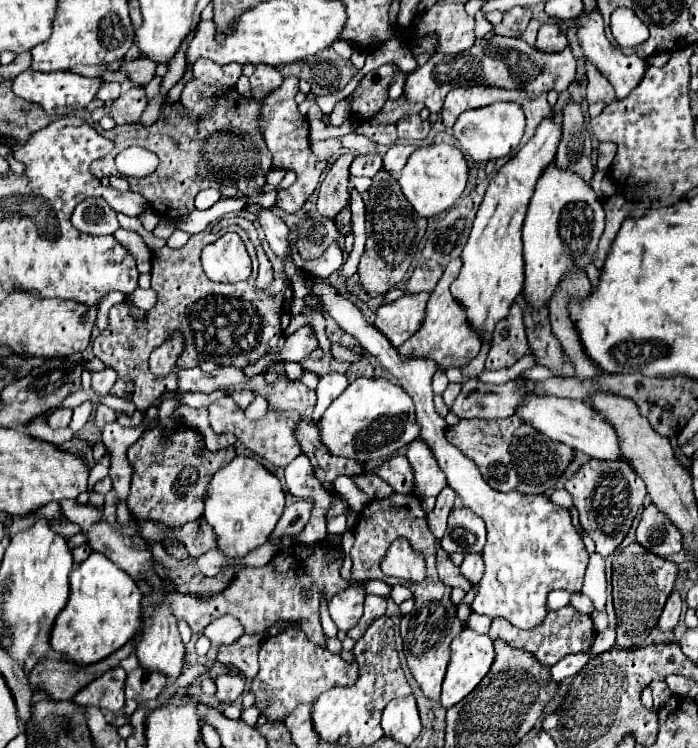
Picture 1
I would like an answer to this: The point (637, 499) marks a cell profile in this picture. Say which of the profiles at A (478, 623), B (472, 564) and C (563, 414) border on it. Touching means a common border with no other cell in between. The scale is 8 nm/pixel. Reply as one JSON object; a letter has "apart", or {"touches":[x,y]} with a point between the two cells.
{"A":"apart","B":"apart","C":{"touches":[611,460]}}

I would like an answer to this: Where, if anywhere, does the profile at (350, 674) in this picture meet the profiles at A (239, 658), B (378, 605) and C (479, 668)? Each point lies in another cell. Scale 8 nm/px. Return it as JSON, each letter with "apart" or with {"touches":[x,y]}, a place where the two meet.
{"A":{"touches":[258,657]},"B":"apart","C":"apart"}

